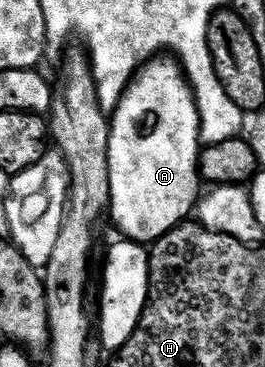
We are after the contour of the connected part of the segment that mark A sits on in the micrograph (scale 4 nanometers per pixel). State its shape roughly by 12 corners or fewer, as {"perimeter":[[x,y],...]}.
{"perimeter":[[151,65],[110,118],[109,214],[154,243],[201,200],[199,102]]}

